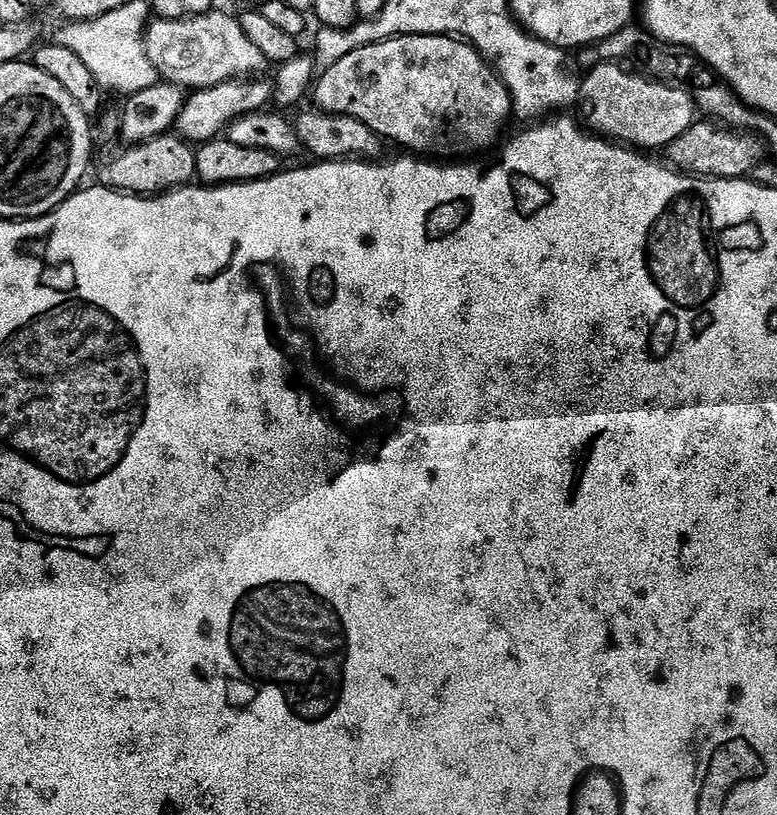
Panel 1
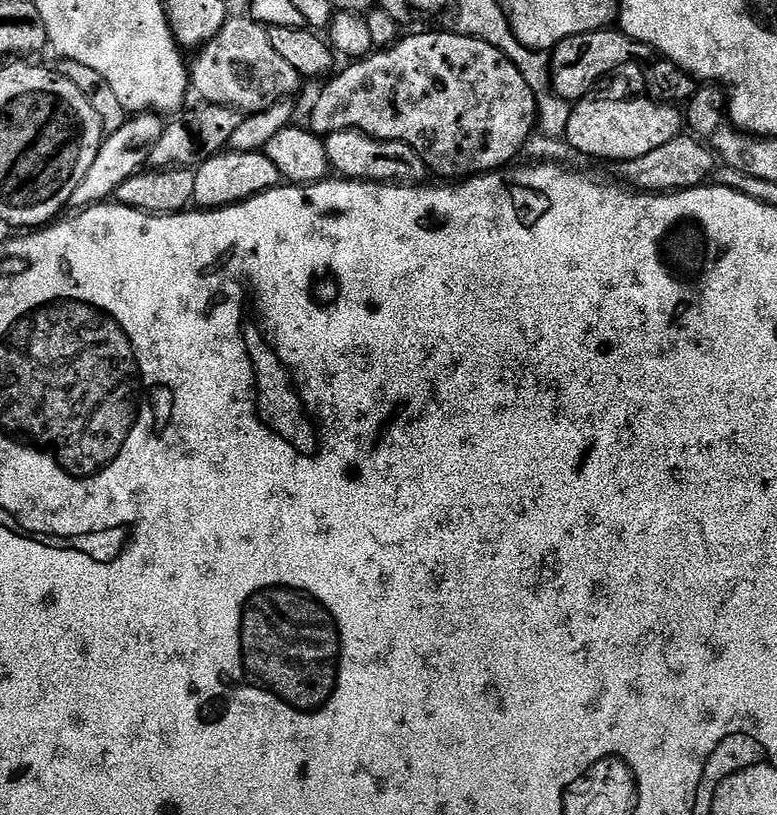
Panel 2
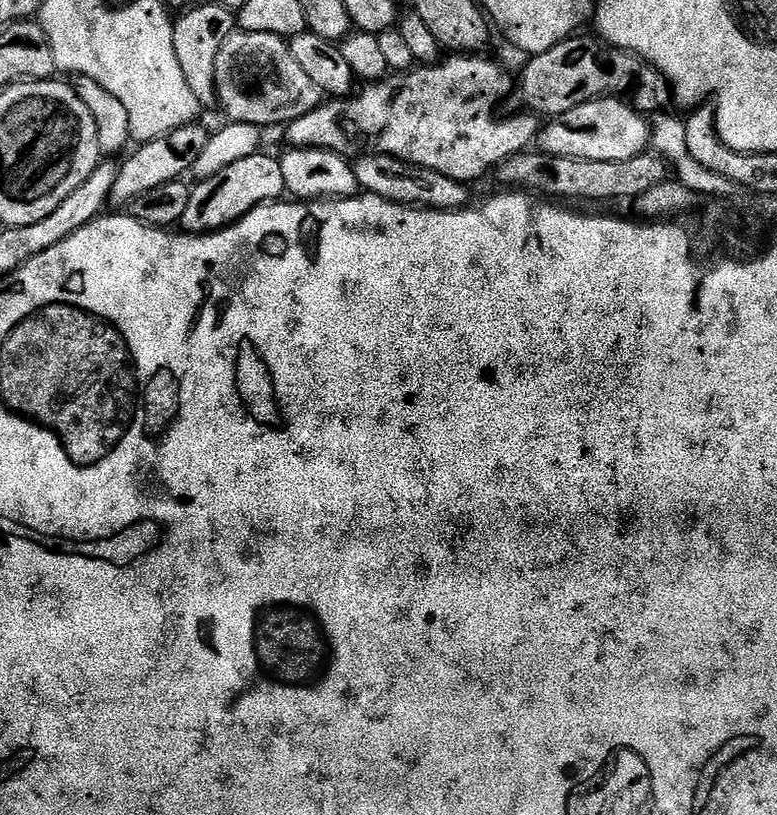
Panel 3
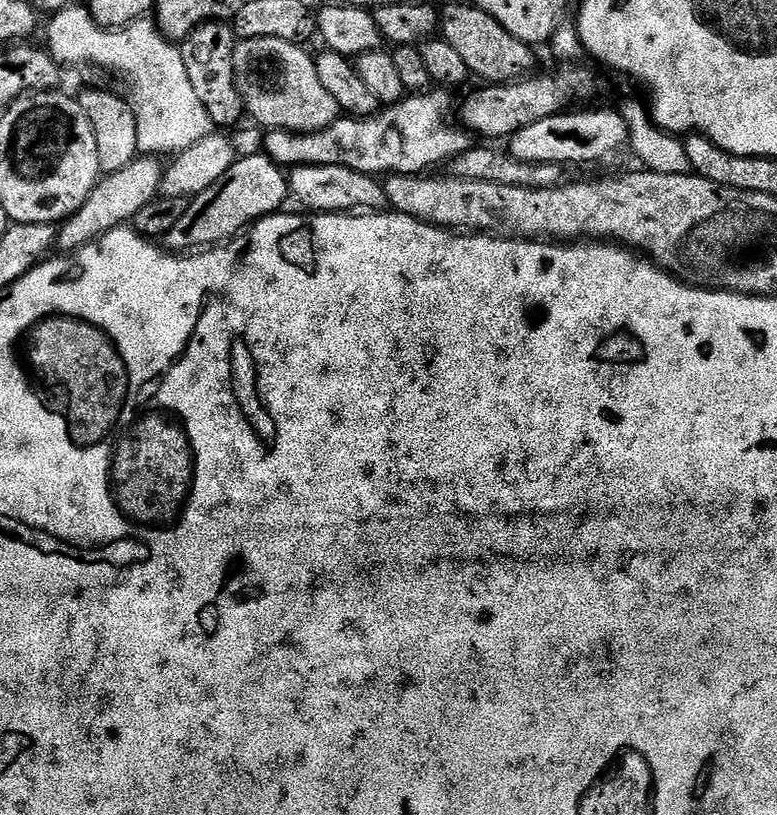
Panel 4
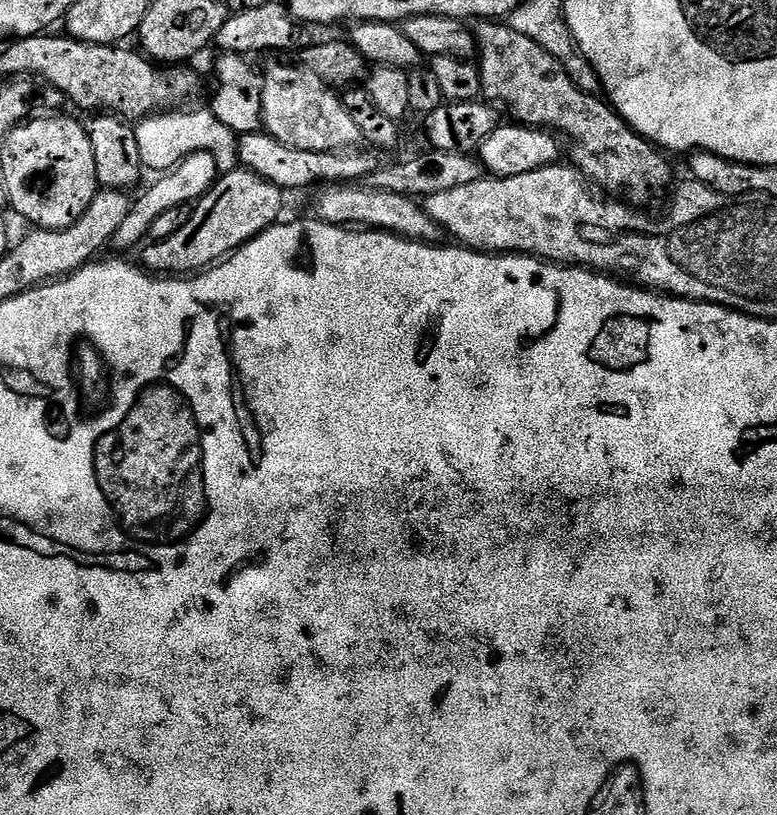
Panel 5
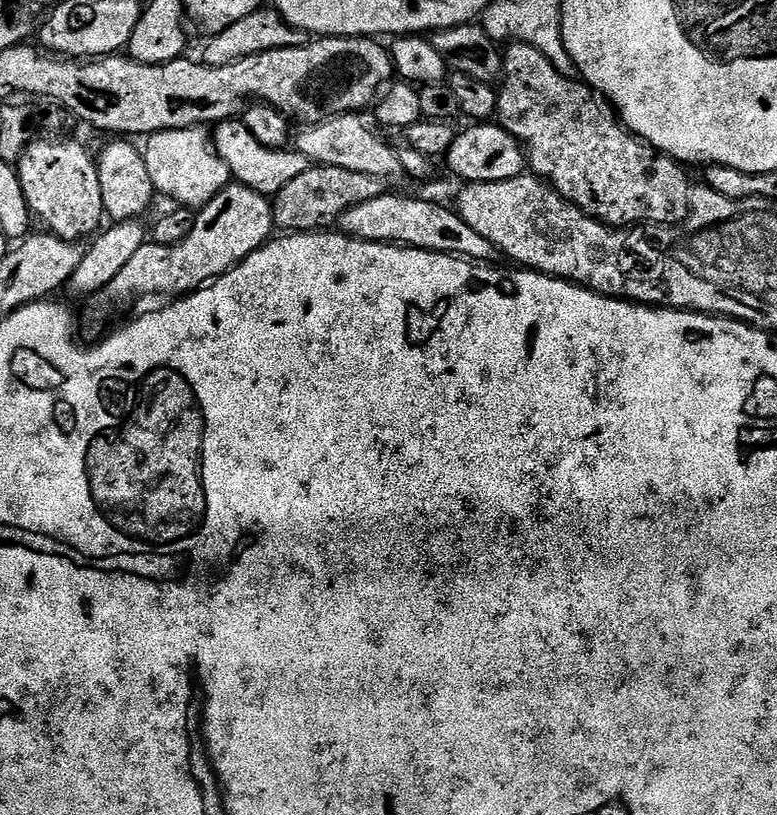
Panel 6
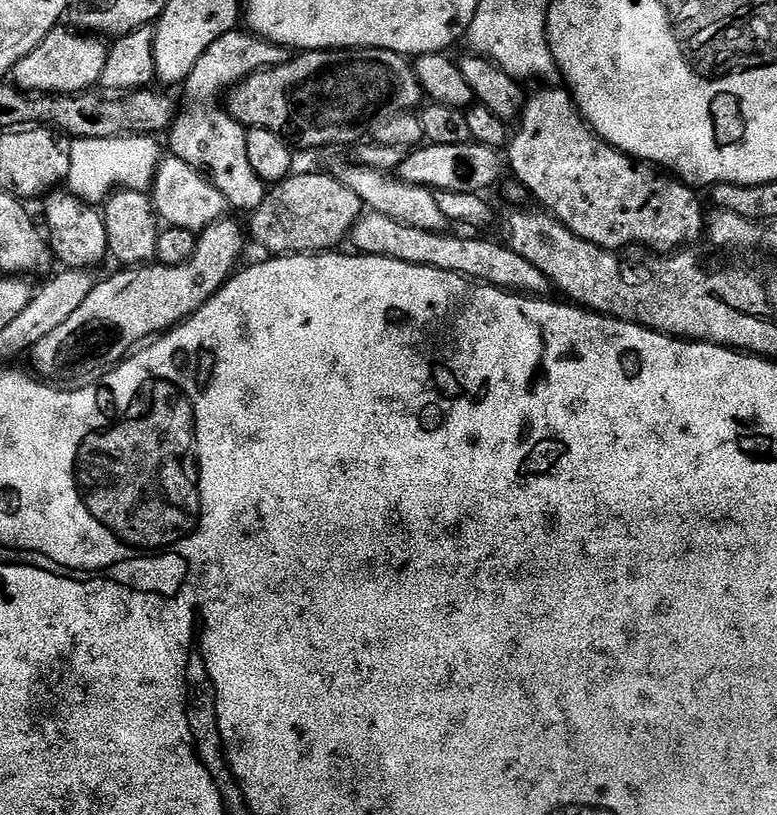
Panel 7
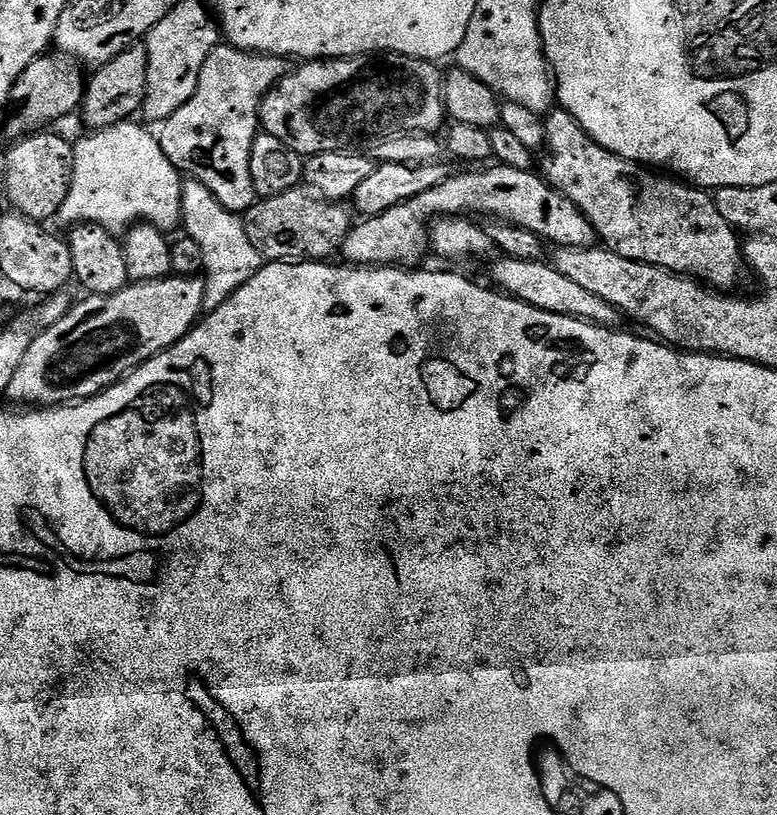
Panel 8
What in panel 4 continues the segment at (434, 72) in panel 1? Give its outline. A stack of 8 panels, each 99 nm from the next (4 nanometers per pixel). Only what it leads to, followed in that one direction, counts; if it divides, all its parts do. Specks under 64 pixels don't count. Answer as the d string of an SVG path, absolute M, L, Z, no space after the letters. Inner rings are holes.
M444 90L408 94L396 104L381 107L373 116L337 118L317 132L273 128L264 132L263 155L285 170L302 166L346 166L377 178L385 174L424 174L435 169L432 168L435 164L447 165L470 146L469 133L448 121L448 111L452 108L448 96L451 95Z

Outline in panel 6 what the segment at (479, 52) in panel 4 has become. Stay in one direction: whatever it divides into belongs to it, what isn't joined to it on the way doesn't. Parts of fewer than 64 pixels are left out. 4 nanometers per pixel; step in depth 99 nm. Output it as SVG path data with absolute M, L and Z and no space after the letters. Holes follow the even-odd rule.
M512 42L503 53L504 75L498 84L495 119L524 149L531 175L551 184L563 200L578 205L588 216L607 224L612 230L624 230L645 222L661 226L677 223L676 204L683 200L685 203L690 192L688 176L684 173L687 171L680 161L633 136L606 97L579 78L563 76L542 50Z

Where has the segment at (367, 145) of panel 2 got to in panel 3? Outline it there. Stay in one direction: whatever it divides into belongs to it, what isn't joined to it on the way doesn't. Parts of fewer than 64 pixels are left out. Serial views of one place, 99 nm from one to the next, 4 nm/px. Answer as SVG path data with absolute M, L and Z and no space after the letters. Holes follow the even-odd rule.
M364 154L359 157L360 161L355 161L354 167L356 177L360 183L361 189L367 195L377 196L378 198L386 198L392 200L395 204L410 204L418 208L467 208L470 204L468 200L469 185L460 184L454 178L446 178L446 174L438 174L429 168L423 168L417 164L405 167L405 172L400 172L402 161L396 156L377 156L375 154Z

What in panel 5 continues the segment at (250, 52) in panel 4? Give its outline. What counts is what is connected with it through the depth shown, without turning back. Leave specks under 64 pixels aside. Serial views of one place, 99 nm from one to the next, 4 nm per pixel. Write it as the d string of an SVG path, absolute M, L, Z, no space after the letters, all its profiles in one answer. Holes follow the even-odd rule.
M307 66L300 68L272 68L263 73L260 89L264 106L264 128L267 135L286 146L311 152L352 150L361 143L358 126L350 122L341 97L329 90L324 81Z

